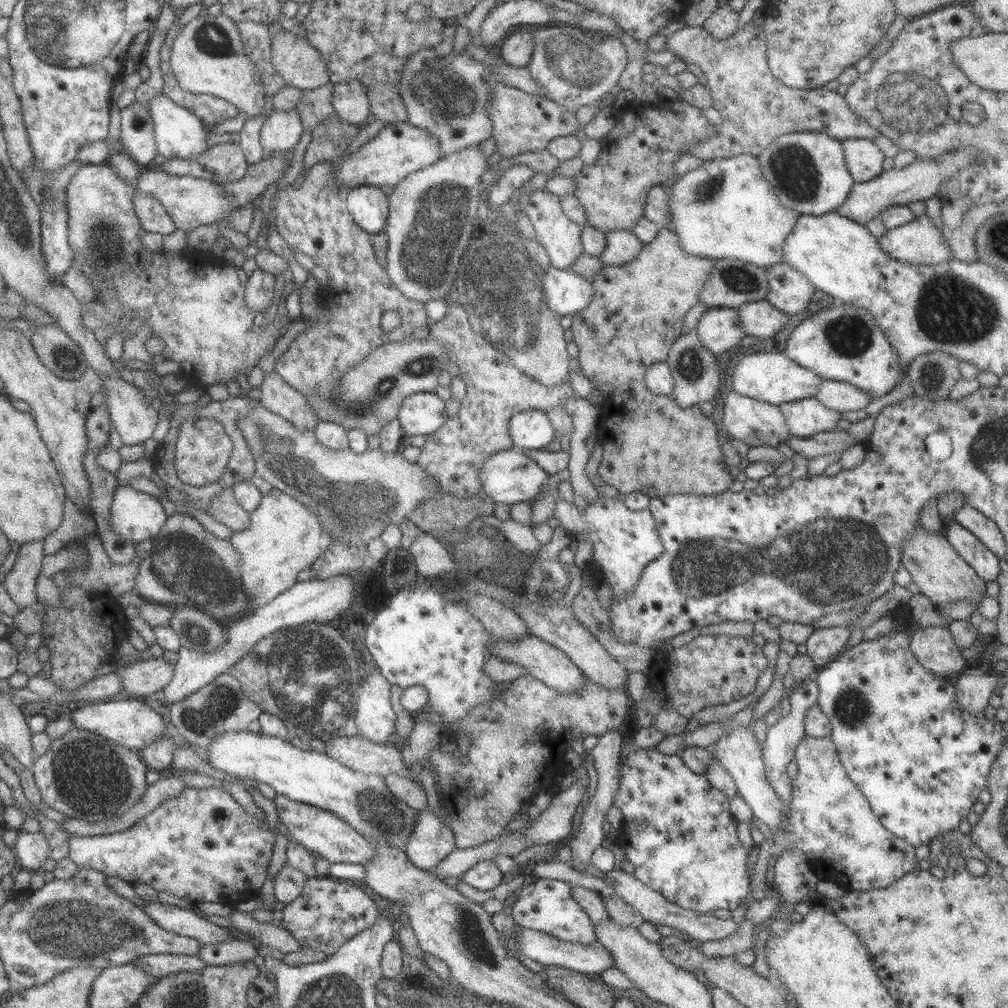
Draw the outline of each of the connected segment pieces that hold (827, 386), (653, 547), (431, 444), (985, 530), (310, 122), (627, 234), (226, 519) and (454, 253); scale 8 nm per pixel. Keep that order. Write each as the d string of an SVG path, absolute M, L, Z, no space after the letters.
M822 379L813 398L838 413L865 409L872 399L863 390L859 390L847 382L825 379Z
M598 496L581 511L578 511L572 502L557 498L554 509L553 517L573 536L588 534L588 539L593 544L590 569L599 570L603 574L615 600L625 600L635 590L638 576L645 565L662 553L662 544L648 508L632 511L613 497Z
M451 302L445 316L431 326L431 338L444 344L451 362L458 367L457 375L465 383L465 396L454 417L446 421L420 446L417 464L442 486L445 493L462 499L481 494L481 465L498 450L514 448L508 431L509 419L518 412L533 409L547 413L550 408L563 407L575 392L569 382L559 386L543 386L522 373L512 360L473 332L465 309Z
M970 504L961 505L952 514L952 520L973 533L997 558L1004 559L1007 547L997 525L975 510Z
M328 81L327 84L302 92L302 97L294 109L299 114L303 130L313 131L317 123L329 117L334 111L331 105L333 84Z
M614 230L605 234L605 248L599 255L603 264L627 264L635 260L642 243L629 230Z
M232 487L223 488L219 494L216 494L210 500L206 512L232 531L243 530L250 523L249 513L237 504Z
M477 146L463 148L405 176L386 196L388 215L381 230L387 237L383 269L405 298L426 304L447 297L452 290L461 256L471 240L480 179L488 171L485 167L487 158Z

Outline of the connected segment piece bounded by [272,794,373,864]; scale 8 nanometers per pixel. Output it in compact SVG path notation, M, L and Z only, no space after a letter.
M276 794L272 801L278 819L287 828L289 837L304 846L308 851L315 852L331 863L350 862L362 864L362 862L372 859L373 851L369 841L333 812L291 800L283 795Z

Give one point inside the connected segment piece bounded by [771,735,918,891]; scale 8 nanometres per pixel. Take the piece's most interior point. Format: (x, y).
(829, 820)

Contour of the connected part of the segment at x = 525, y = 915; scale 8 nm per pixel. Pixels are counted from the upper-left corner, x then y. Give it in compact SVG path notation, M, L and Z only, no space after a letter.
M540 877L528 878L514 890L510 897L513 897L513 900L510 904L509 916L515 926L542 932L563 942L572 942L583 946L596 943L593 924L587 913L581 910L579 904L572 899L570 883Z

